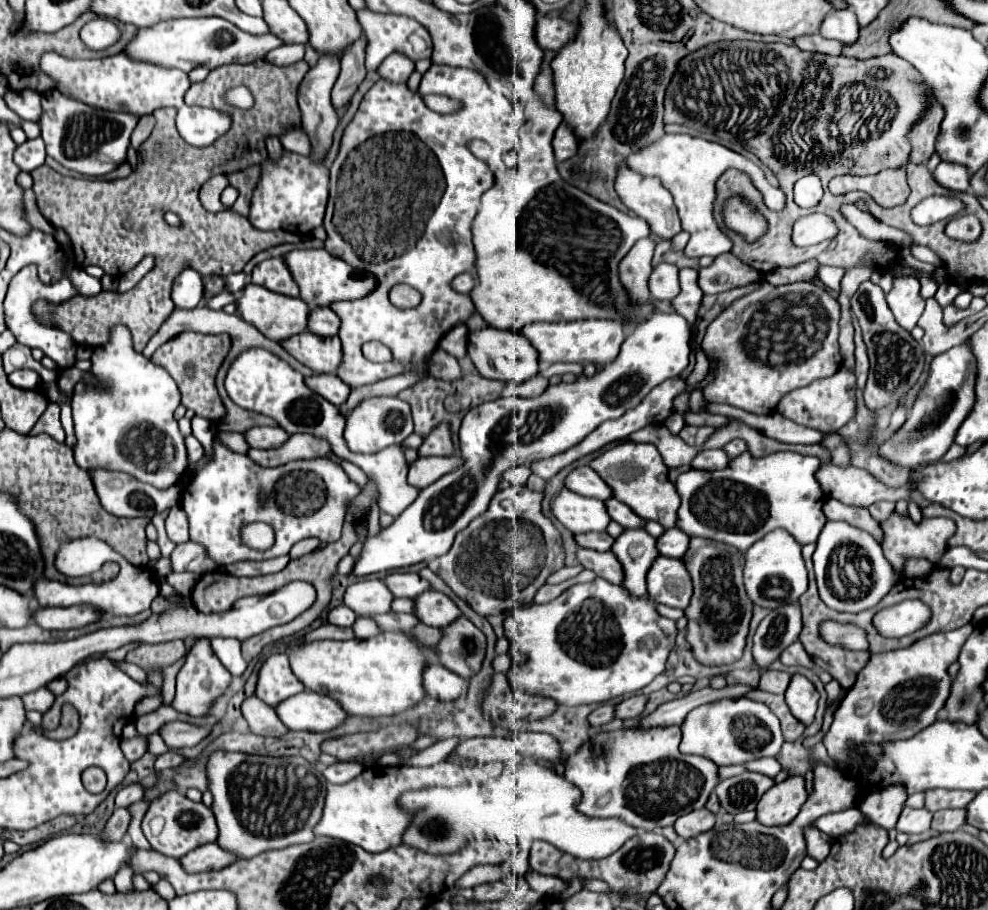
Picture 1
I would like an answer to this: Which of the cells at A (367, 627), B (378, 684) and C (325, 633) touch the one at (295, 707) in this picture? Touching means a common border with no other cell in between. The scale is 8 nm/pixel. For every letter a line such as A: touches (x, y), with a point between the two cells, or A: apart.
A: apart
B: touches (329, 697)
C: apart

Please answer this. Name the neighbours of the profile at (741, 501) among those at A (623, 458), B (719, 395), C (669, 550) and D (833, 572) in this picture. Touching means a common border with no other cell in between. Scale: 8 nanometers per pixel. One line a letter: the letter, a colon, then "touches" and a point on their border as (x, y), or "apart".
A: touches (679, 504)
B: apart
C: touches (682, 531)
D: touches (820, 532)

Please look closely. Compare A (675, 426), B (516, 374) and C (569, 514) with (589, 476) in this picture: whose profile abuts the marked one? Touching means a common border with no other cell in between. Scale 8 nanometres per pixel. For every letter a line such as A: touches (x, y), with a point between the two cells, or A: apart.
A: apart
B: apart
C: touches (583, 495)

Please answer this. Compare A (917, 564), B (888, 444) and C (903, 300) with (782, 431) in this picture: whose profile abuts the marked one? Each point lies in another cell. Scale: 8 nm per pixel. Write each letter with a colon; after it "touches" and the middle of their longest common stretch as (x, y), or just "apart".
A: apart
B: apart
C: apart

